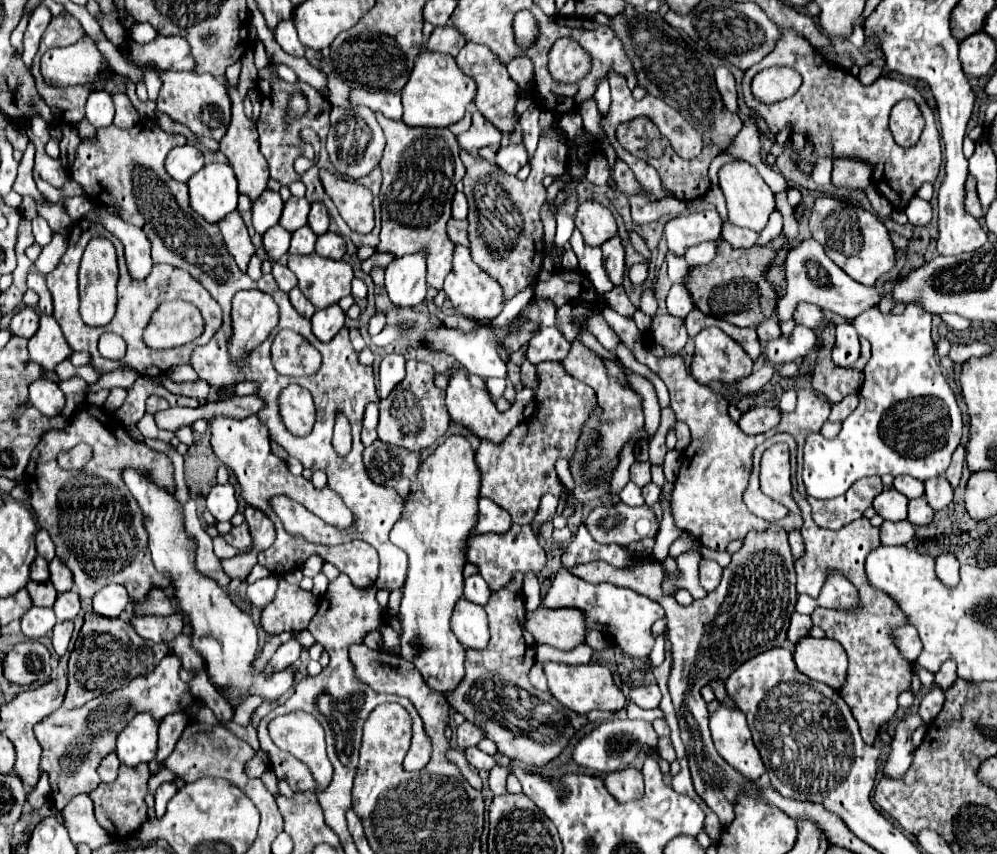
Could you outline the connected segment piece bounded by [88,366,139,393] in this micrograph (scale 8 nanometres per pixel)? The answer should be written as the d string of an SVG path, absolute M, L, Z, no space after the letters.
M124 366L100 376L98 382L94 384L88 384L88 391L91 393L102 389L111 390L114 387L128 389L134 384L138 377L139 374L135 370Z

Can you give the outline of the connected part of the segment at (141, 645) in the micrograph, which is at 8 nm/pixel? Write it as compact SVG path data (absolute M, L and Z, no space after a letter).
M88 614L80 630L76 648L70 654L68 692L64 698L64 708L80 708L96 696L110 694L126 686L136 676L150 674L166 654L168 646L156 646L140 638L128 622Z

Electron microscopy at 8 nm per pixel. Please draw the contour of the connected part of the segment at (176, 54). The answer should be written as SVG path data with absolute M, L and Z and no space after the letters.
M158 36L154 42L142 44L142 46L132 46L130 50L126 50L126 44L124 44L120 50L122 50L124 56L132 58L142 68L148 68L146 62L154 62L158 70L192 70L194 68L194 58L190 54L190 44L184 38L178 38L178 36Z

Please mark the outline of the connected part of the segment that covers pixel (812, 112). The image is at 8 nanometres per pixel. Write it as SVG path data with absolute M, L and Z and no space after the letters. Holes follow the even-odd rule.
M782 30L782 40L776 48L756 66L752 66L742 80L742 90L746 104L762 118L766 118L772 132L780 132L784 126L792 124L790 140L794 144L794 158L798 158L802 170L812 172L818 158L862 158L872 164L872 182L876 190L888 198L892 206L906 206L916 190L924 182L934 182L938 176L942 152L940 152L940 134L934 122L934 114L924 98L912 84L902 80L892 80L890 76L880 76L872 86L862 86L858 78L850 72L828 62L816 48L796 34L794 30ZM768 66L790 66L802 74L802 86L798 92L786 100L764 104L752 96L752 72L760 72ZM898 100L918 100L920 112L926 120L926 128L912 148L902 148L894 142L892 132L888 130L888 116L892 106Z

